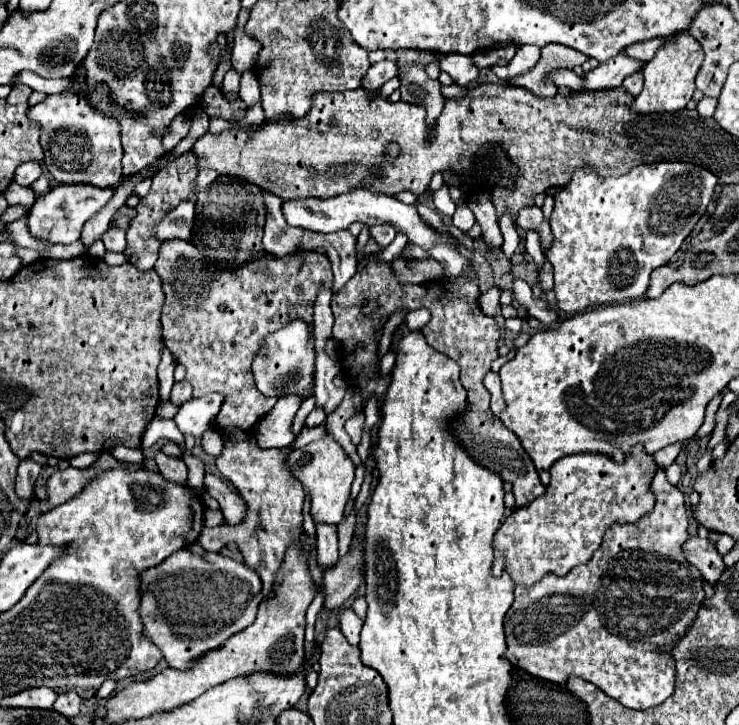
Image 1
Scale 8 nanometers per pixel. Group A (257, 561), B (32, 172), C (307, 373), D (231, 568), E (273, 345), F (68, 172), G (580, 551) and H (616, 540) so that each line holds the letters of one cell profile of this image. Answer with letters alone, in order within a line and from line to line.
A
B
C E
D
F
G
H

